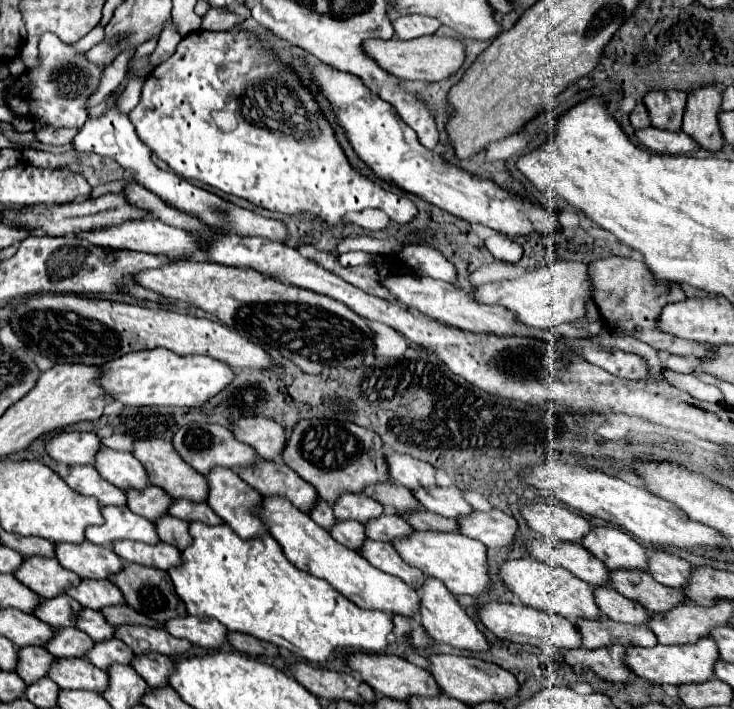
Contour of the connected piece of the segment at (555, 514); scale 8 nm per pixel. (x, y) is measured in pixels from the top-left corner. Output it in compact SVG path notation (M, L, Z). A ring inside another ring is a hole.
M531 504L523 506L523 518L529 528L537 534L557 536L565 542L579 542L587 532L591 532L589 520L573 510L565 510L555 504Z

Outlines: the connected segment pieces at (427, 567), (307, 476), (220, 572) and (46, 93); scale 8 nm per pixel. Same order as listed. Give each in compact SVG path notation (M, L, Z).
M415 530L411 538L393 540L395 550L409 564L419 568L423 574L441 580L455 596L481 596L489 594L491 580L487 570L487 548L479 540L471 540L461 532L419 532Z
M301 420L293 432L287 438L287 446L283 452L283 460L289 468L293 468L305 482L313 484L319 492L319 496L335 504L341 494L363 494L369 484L375 482L391 482L389 470L387 470L387 458L383 454L383 442L381 438L367 428L361 428L353 422L339 422L339 420Z
M191 522L189 532L193 536L193 544L183 552L183 564L169 570L169 576L173 580L177 596L185 602L191 616L215 618L229 632L241 632L263 642L271 642L313 664L327 664L327 660L331 660L333 652L337 650L383 654L389 646L389 634L393 634L391 614L379 610L363 610L341 596L329 582L295 568L285 558L279 542L273 536L267 534L253 540L241 540L227 524L207 526L203 522Z
M49 32L41 36L39 50L41 64L15 80L7 104L13 108L17 116L43 118L47 124L55 128L81 128L87 120L85 100L97 88L103 70L87 62L83 54L75 54L73 48L63 44L57 36Z

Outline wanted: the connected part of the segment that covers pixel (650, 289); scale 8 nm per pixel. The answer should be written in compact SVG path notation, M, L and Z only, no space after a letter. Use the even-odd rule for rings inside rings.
M609 256L609 258L591 262L589 276L591 276L591 284L593 284L593 300L595 300L601 316L607 320L607 326L625 328L625 332L629 332L631 336L637 336L639 340L653 346L655 350L665 350L665 352L679 354L679 356L687 356L687 354L693 354L697 358L709 356L709 344L681 340L681 338L659 332L655 326L655 322L661 314L661 308L665 304L685 300L685 292L681 290L679 284L673 284L673 282L657 284L651 278L649 270L643 262L637 262L631 258L619 258L619 256Z

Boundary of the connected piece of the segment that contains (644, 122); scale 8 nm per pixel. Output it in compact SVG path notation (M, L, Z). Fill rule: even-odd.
M637 102L635 110L631 112L631 124L635 130L643 130L643 128L649 128L651 126L651 120L649 120L649 114L647 114L647 108L643 102Z

